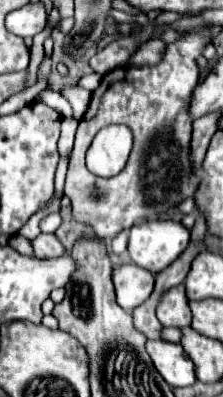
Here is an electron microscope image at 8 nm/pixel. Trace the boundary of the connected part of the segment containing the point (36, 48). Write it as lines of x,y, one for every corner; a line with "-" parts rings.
47,24
46,28
39,34
33,37
33,43
30,47
30,62
28,66
28,81
27,86
31,87
37,82
37,71
41,62
44,59
44,42
51,35
54,28

